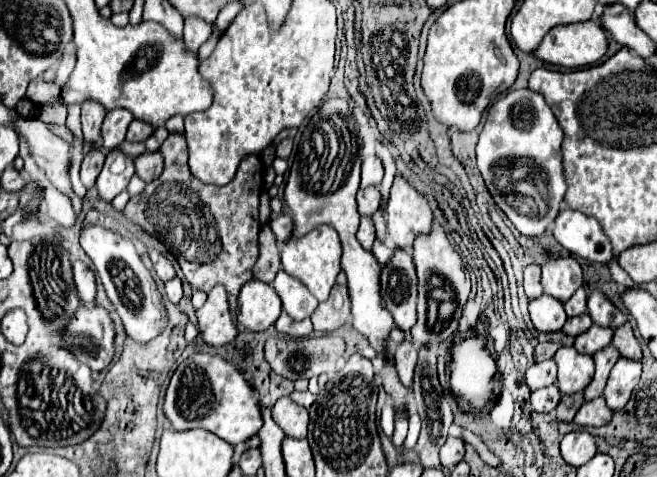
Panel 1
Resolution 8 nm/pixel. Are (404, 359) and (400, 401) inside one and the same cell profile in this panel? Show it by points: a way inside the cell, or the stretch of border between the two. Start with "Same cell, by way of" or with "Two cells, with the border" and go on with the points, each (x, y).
Two cells, with the border (391, 358), (393, 358), (393, 361), (395, 363), (399, 380), (403, 383), (403, 386), (406, 386), (409, 390)

